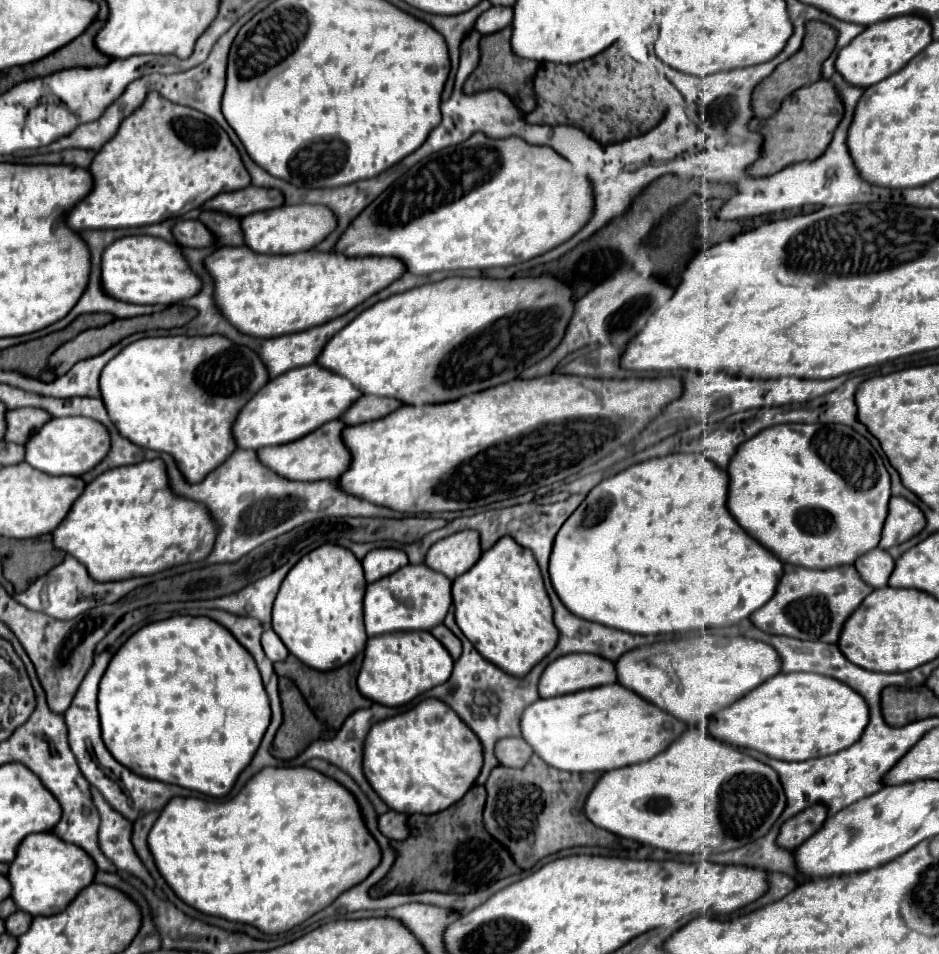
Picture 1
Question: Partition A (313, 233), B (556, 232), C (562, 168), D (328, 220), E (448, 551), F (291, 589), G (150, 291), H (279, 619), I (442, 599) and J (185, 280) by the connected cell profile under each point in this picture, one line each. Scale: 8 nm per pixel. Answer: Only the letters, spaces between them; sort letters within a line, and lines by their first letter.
A D
B C
E
F H
G J
I

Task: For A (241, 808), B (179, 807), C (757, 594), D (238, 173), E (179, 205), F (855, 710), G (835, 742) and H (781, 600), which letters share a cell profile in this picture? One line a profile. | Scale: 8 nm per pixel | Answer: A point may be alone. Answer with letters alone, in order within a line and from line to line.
A B
C
D E
F G
H

